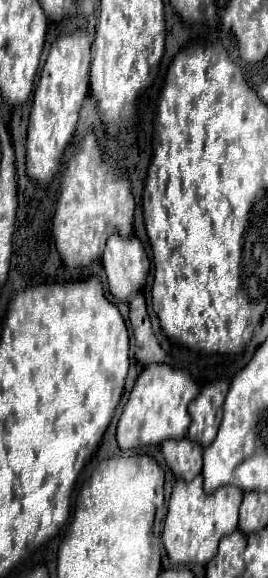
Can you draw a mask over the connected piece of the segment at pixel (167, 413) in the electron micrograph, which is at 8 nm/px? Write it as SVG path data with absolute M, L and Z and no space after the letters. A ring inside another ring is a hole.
M151 363L139 373L133 391L123 407L121 419L117 423L117 443L121 449L159 445L163 439L181 439L187 435L191 415L187 405L199 395L199 385L193 377L177 367L165 363Z

